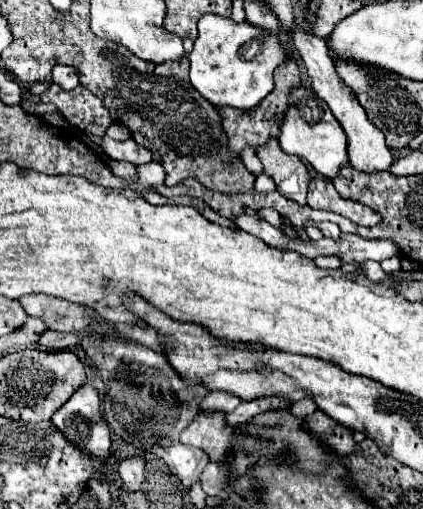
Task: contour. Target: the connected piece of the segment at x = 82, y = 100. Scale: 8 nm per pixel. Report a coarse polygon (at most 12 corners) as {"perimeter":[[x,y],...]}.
{"perimeter":[[53,83],[41,103],[53,103],[79,131],[102,137],[113,119],[103,99],[85,87]]}

